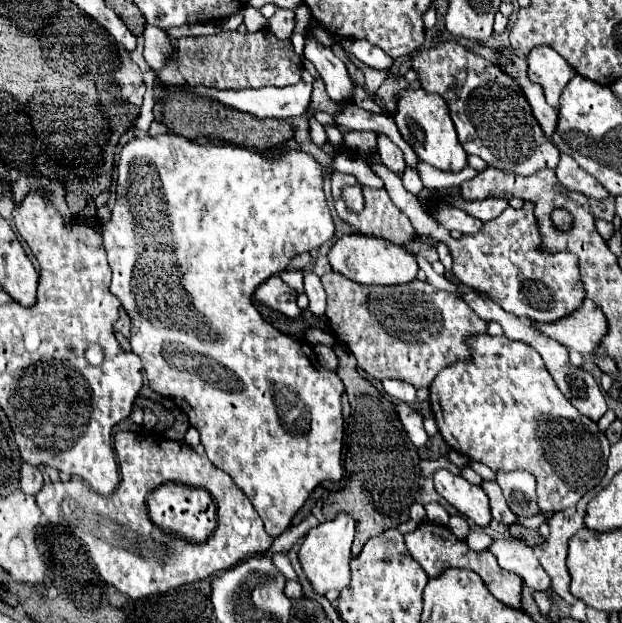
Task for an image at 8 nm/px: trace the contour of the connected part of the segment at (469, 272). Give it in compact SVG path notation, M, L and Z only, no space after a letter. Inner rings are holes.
M382 163L374 165L374 173L384 179L386 183L386 191L390 195L390 199L394 201L394 205L404 213L408 215L408 219L412 221L412 227L420 233L420 235L426 235L430 233L432 237L444 241L450 251L452 251L452 257L454 257L454 267L452 267L452 273L470 289L474 291L480 291L484 295L488 295L492 301L496 301L504 311L510 311L518 317L528 317L528 319L534 319L534 321L544 321L544 323L554 323L554 321L560 321L562 317L568 317L572 315L582 303L584 303L584 297L586 297L586 291L582 287L582 281L580 281L580 269L578 269L578 257L576 255L570 255L570 253L558 253L558 255L546 255L542 251L538 251L538 243L540 243L540 235L538 235L538 225L534 223L534 207L530 207L530 203L524 203L524 207L520 209L504 209L504 213L500 213L496 219L488 221L482 225L482 229L474 235L462 235L458 241L450 237L450 233L428 213L428 209L424 207L422 201L418 201L416 195L410 195L404 187L402 187L402 179L398 175L394 175L388 167L384 167Z

